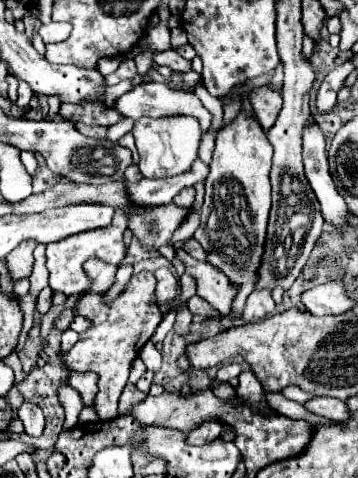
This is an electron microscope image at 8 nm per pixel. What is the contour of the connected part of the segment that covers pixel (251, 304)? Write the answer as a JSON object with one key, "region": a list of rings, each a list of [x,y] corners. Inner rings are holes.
{"region":[[[255,290],[247,298],[247,304],[245,304],[245,310],[241,314],[241,320],[245,324],[257,322],[257,320],[265,318],[267,314],[273,314],[273,310],[275,310],[275,302],[271,298],[271,292],[269,290]]]}

